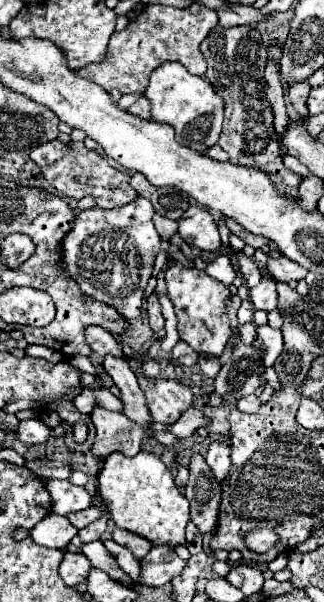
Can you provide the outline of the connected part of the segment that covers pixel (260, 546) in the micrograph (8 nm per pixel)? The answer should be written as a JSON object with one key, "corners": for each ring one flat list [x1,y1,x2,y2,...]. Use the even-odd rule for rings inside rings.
{"corners":[[254,528,252,532,246,534,246,538,248,538,246,544,250,546,250,550,259,554,267,552,270,546,278,541,277,534,266,528]]}

